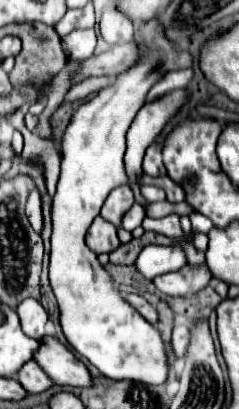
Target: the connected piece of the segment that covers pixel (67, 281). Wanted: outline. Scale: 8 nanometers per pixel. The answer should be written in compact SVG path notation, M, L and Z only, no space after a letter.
M154 19L140 25L138 35L140 45L144 47L142 59L130 68L130 73L116 77L112 87L102 89L96 97L80 105L62 135L62 171L52 203L50 285L58 299L62 331L74 351L86 357L108 379L162 385L168 379L170 367L160 331L124 301L124 297L114 289L110 275L98 263L96 253L84 243L90 223L100 213L102 203L114 187L128 185L135 201L147 211L149 202L141 195L140 186L134 181L126 181L122 163L126 151L126 131L138 109L144 105L148 89L164 73L192 67L189 52L180 50L172 41L162 41L162 37L154 33Z

